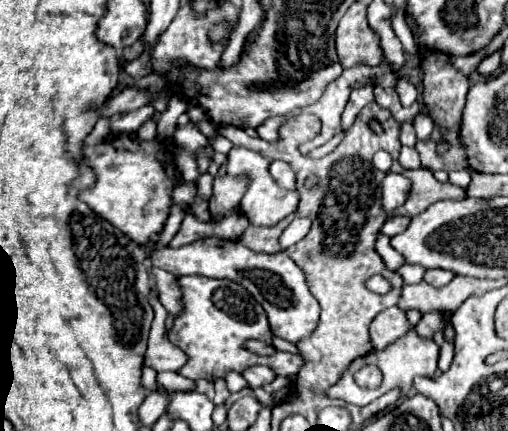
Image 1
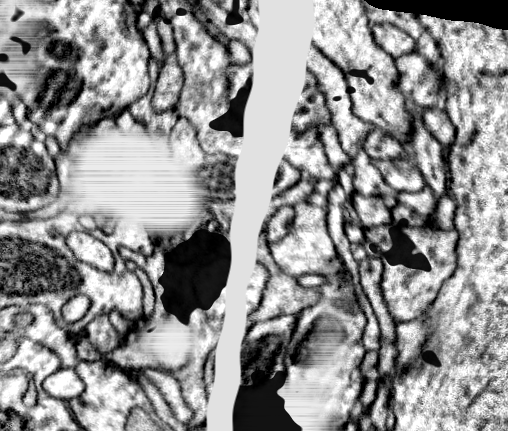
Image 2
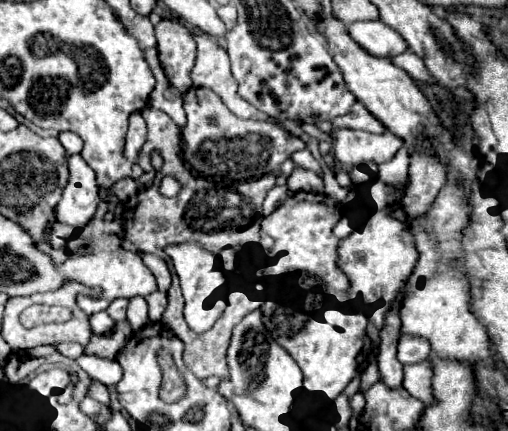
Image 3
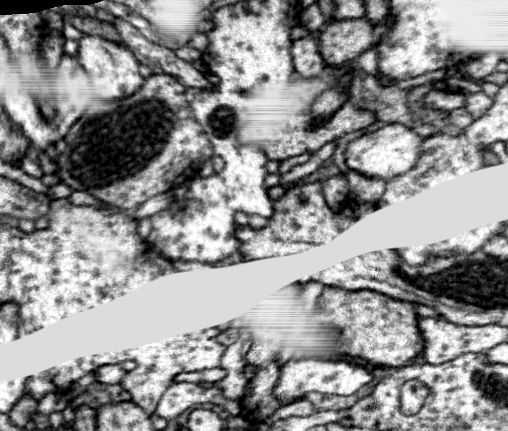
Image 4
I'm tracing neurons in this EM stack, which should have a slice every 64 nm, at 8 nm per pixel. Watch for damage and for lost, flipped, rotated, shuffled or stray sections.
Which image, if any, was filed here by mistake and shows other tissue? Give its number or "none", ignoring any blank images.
4

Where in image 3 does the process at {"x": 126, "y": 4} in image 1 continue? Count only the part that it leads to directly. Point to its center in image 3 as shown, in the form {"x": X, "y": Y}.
{"x": 375, "y": 37}

